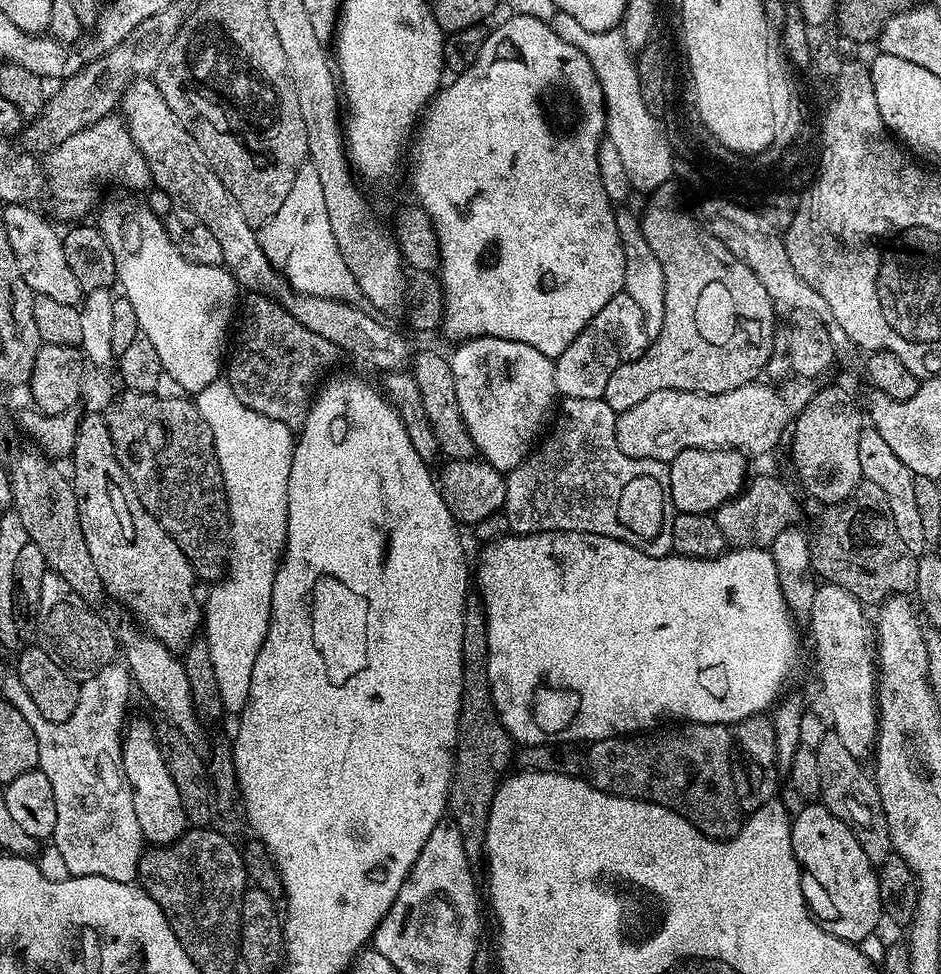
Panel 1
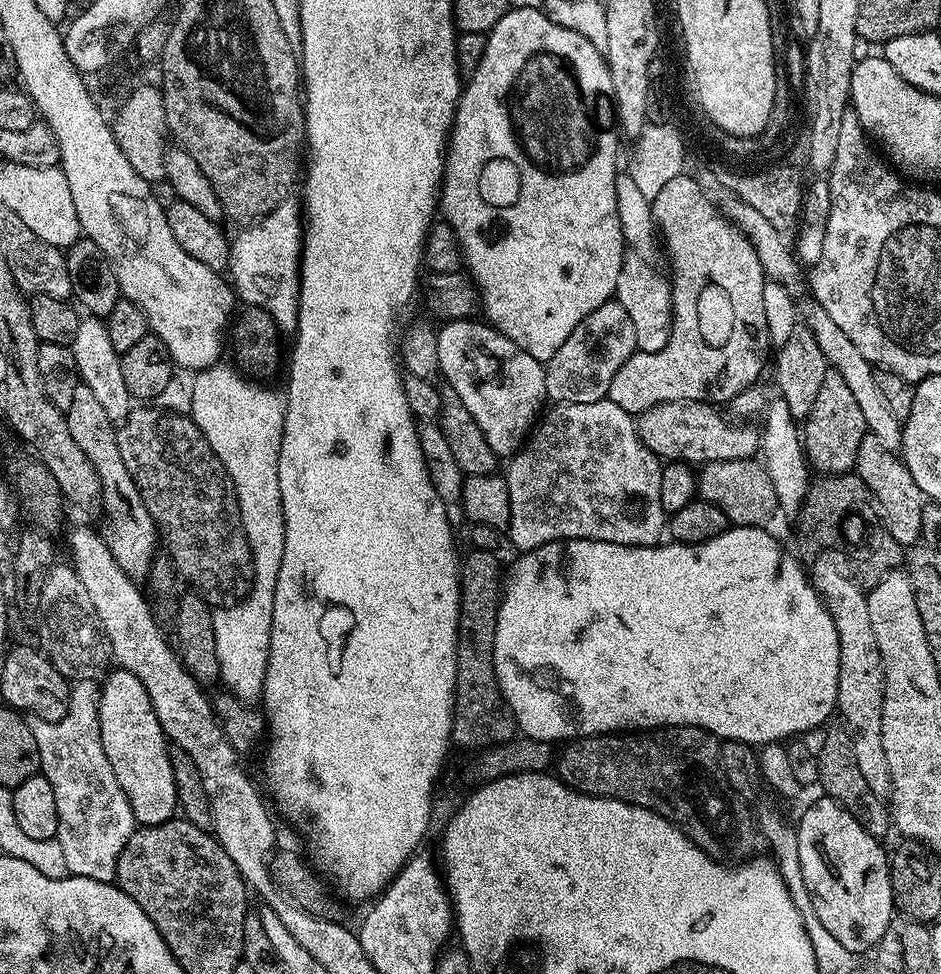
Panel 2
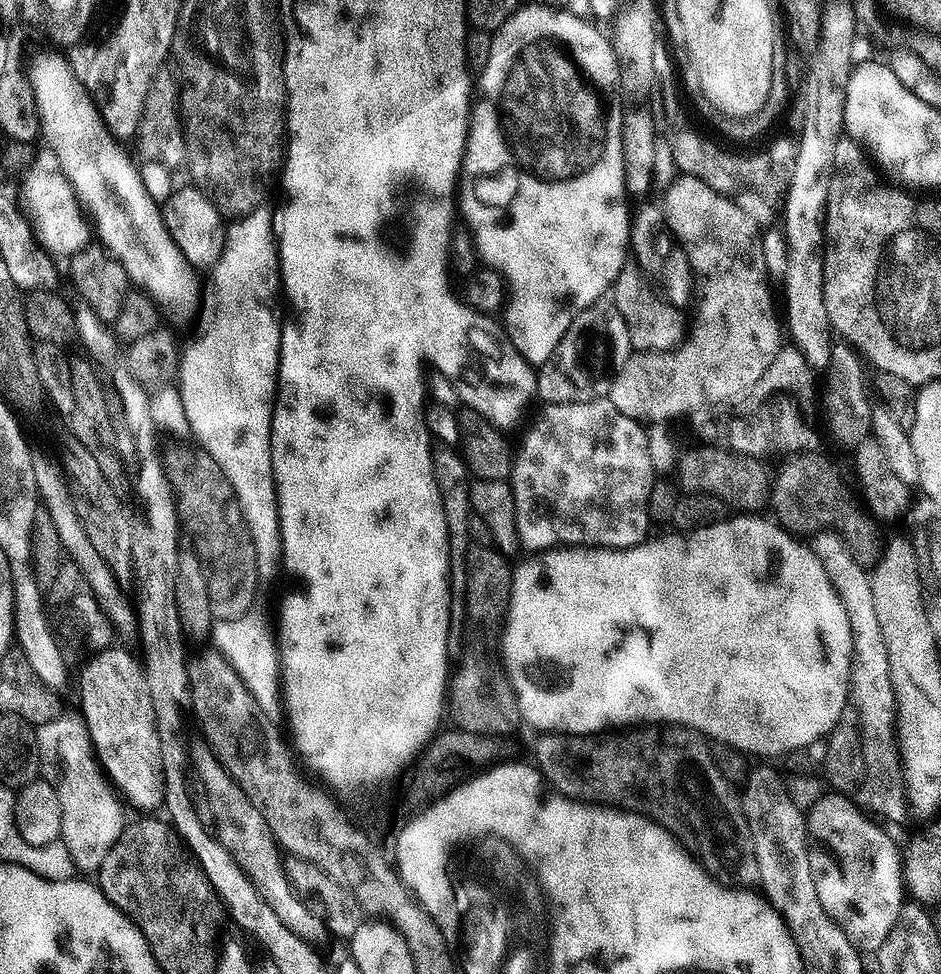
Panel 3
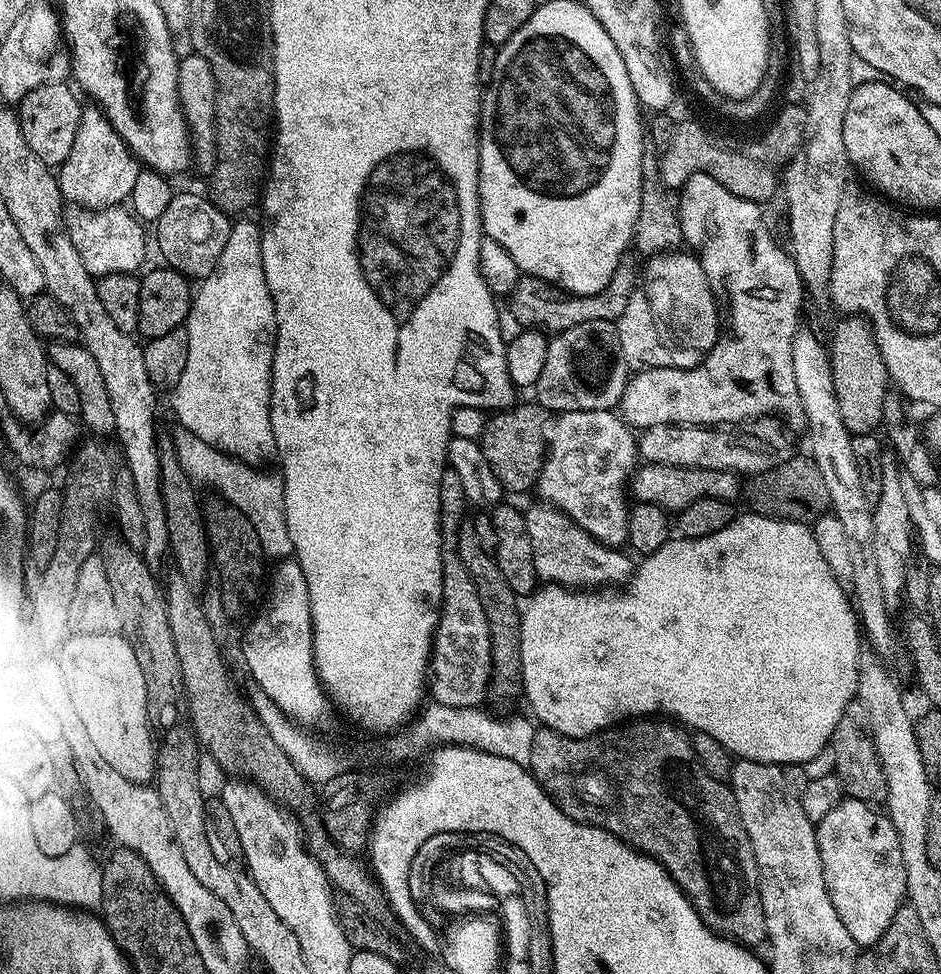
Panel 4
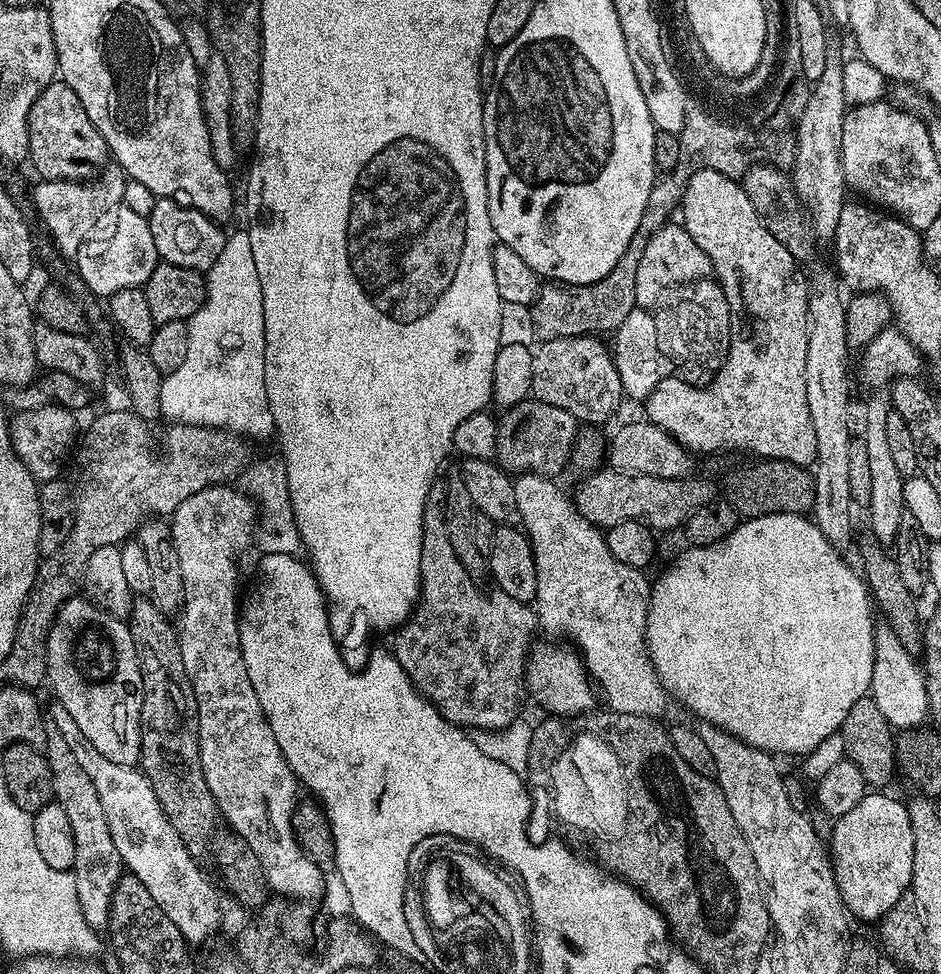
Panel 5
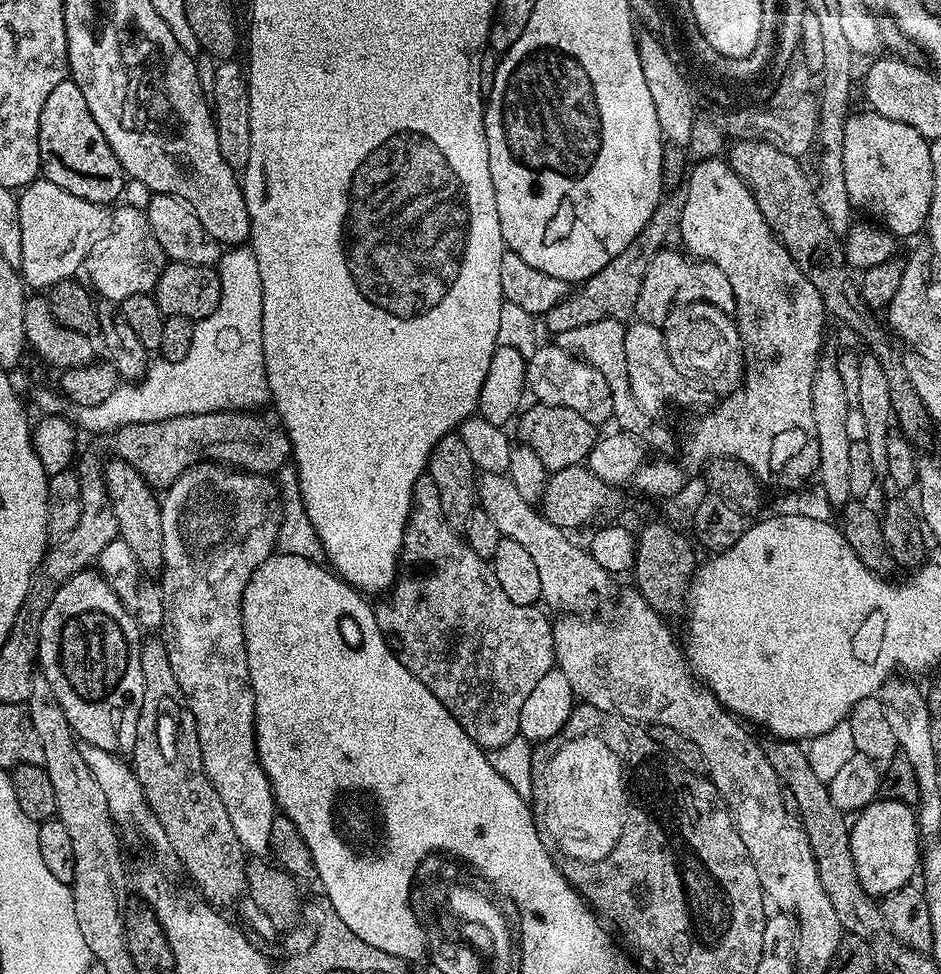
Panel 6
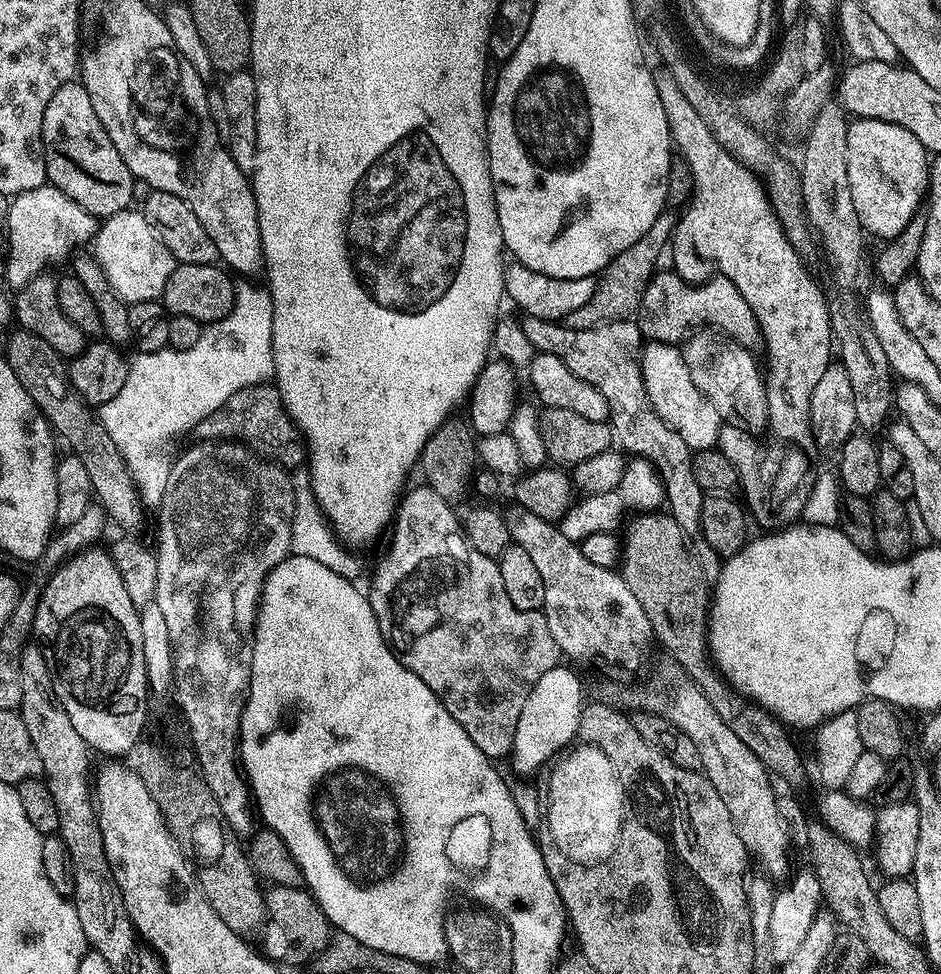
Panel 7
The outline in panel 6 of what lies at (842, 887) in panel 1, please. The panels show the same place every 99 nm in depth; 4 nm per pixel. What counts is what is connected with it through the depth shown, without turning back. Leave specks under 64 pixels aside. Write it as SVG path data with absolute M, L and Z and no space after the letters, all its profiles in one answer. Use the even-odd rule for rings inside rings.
M877 798L861 808L851 821L848 841L858 882L870 897L883 898L894 890L913 883L912 875L915 872L917 875L921 867L922 837L917 813L909 805L897 800Z

